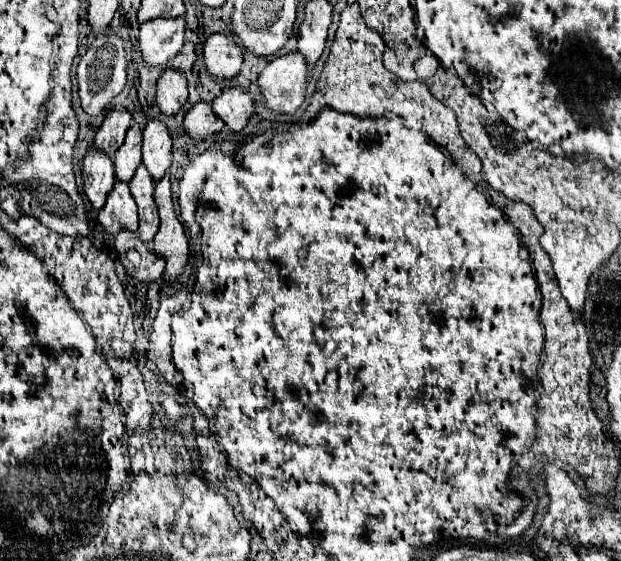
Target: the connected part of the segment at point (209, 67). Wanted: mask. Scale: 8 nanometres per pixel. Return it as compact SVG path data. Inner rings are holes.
M212 34L204 44L204 66L212 78L230 80L240 72L242 50L228 38L228 34Z

